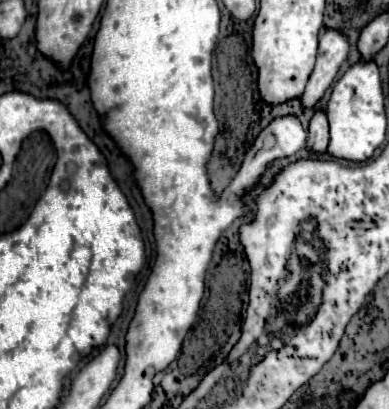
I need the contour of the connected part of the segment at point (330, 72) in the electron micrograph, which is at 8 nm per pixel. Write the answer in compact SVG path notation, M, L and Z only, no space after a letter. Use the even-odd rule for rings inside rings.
M325 29L319 35L319 55L315 69L307 81L305 93L301 95L301 101L305 107L313 107L327 87L333 83L339 67L349 55L349 39L339 29Z

